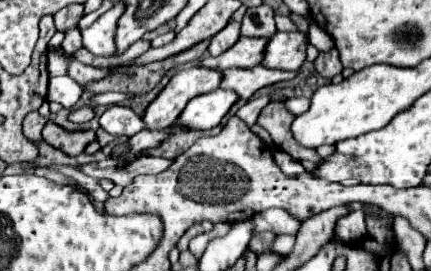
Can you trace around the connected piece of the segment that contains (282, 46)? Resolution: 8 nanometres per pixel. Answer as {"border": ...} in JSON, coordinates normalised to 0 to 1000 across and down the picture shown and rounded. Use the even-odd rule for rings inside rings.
{"border":[[[701,114],[636,122],[617,173],[608,240],[626,255],[691,262],[710,218],[710,166],[715,166],[715,129]]]}

